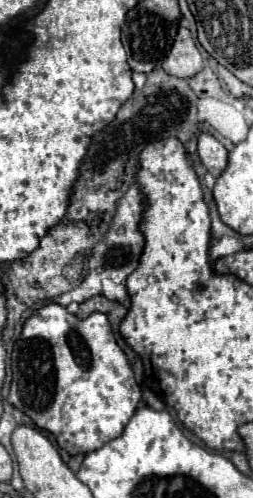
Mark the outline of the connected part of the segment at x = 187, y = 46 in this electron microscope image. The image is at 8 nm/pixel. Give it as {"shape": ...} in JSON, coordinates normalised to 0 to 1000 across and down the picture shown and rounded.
{"shape":[[[711,54],[704,74],[696,74],[664,114],[640,127],[648,143],[688,155],[711,155],[711,159],[751,159],[798,139],[798,131],[806,131],[798,110],[791,110],[783,94],[767,90],[751,62]]]}

